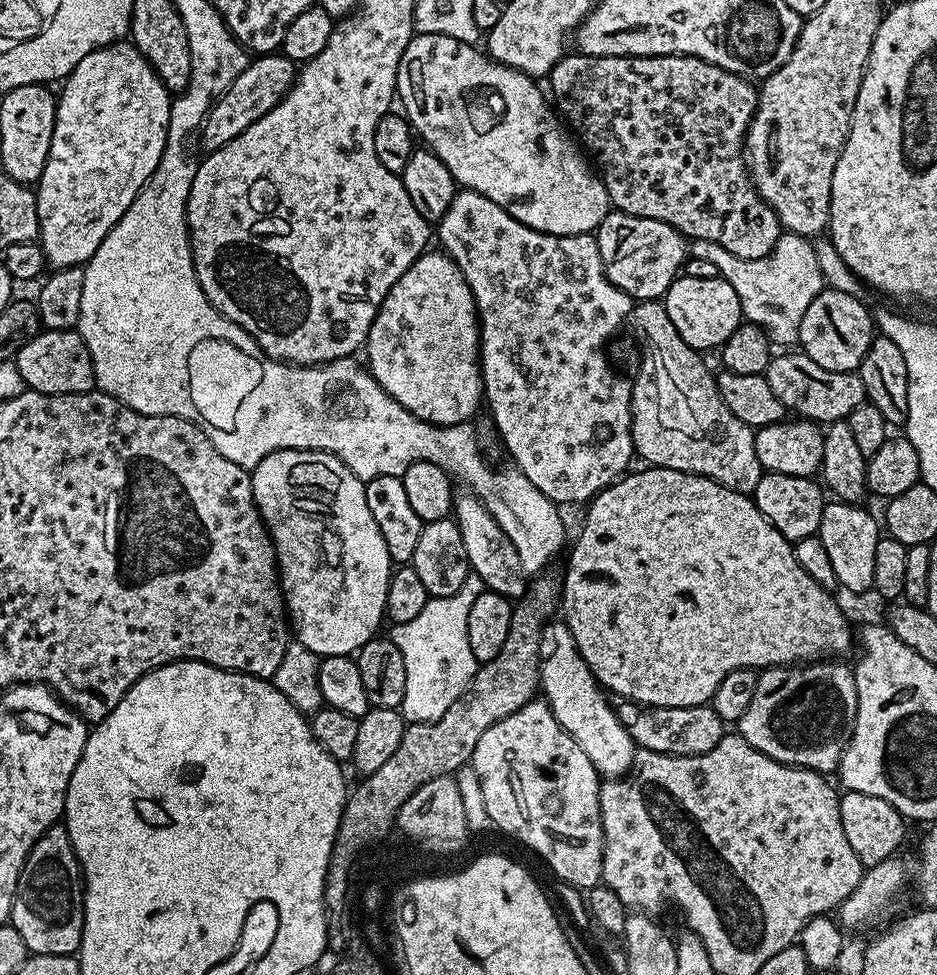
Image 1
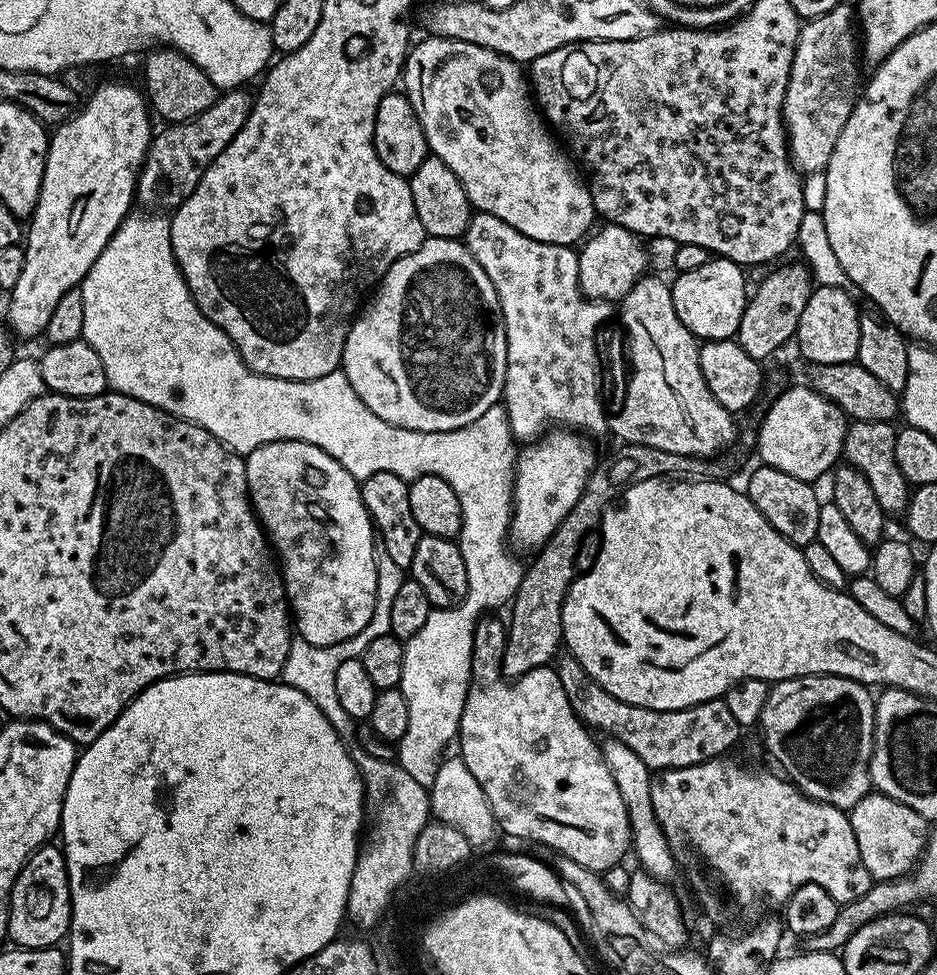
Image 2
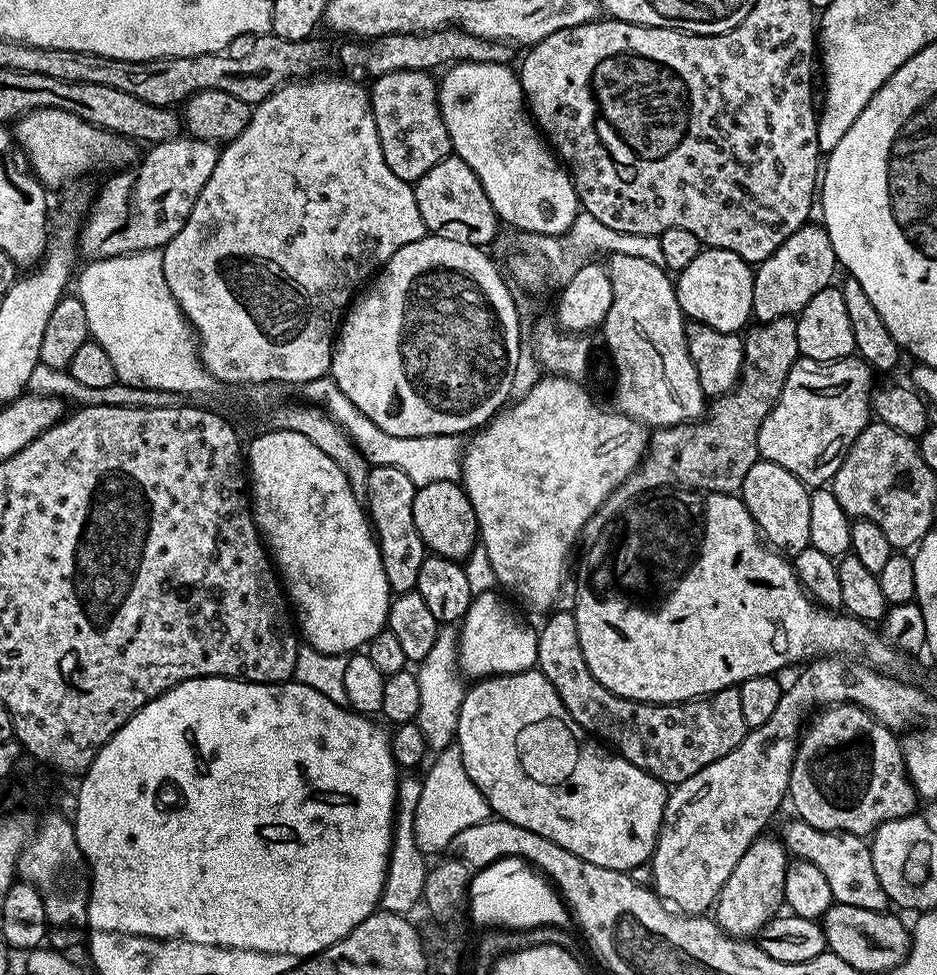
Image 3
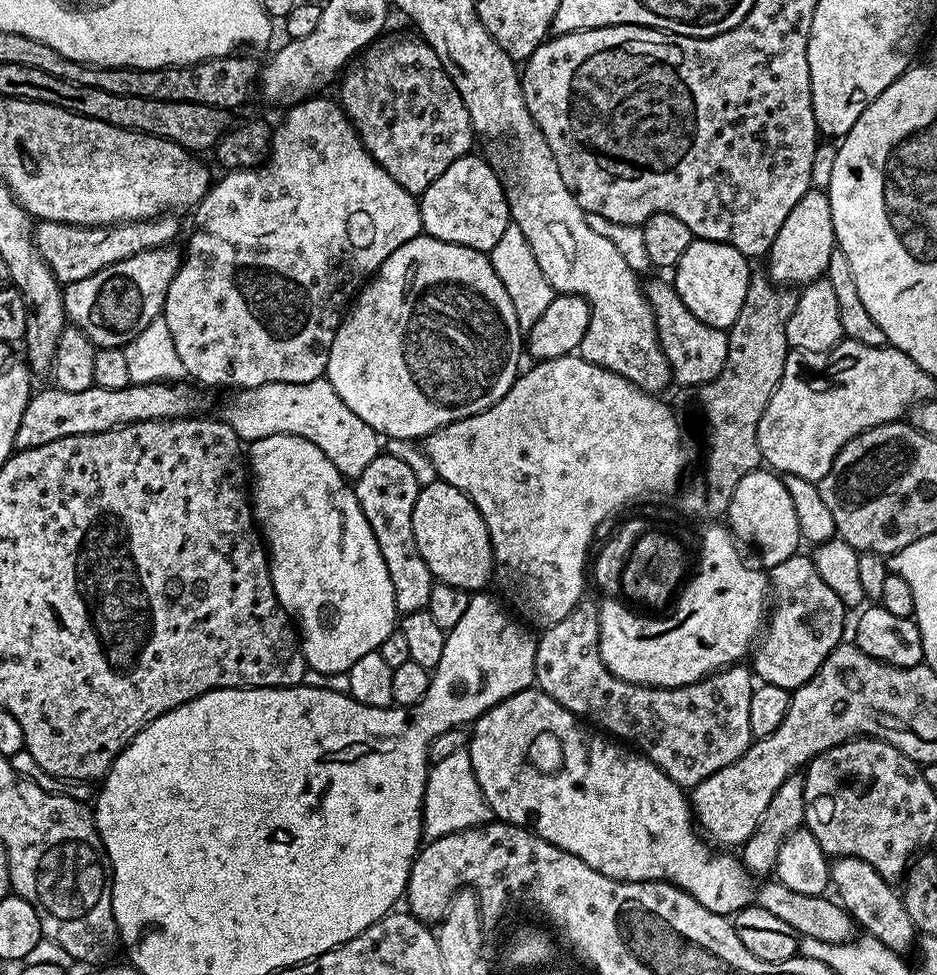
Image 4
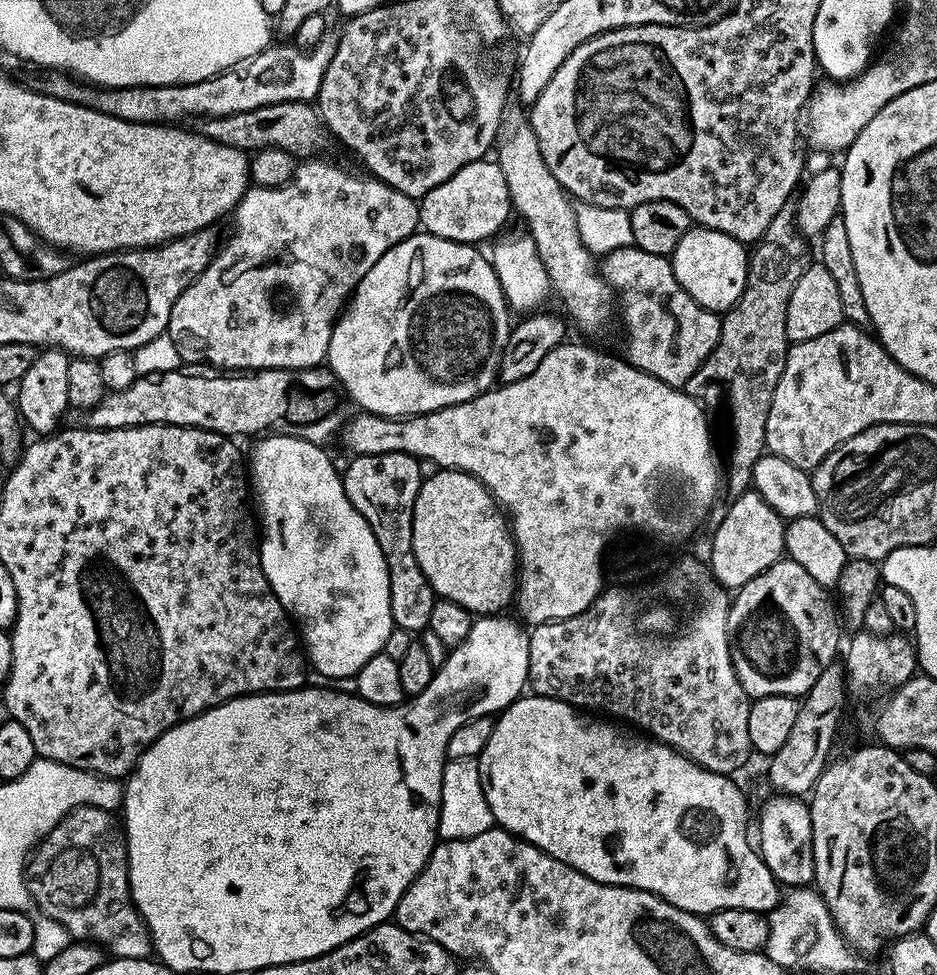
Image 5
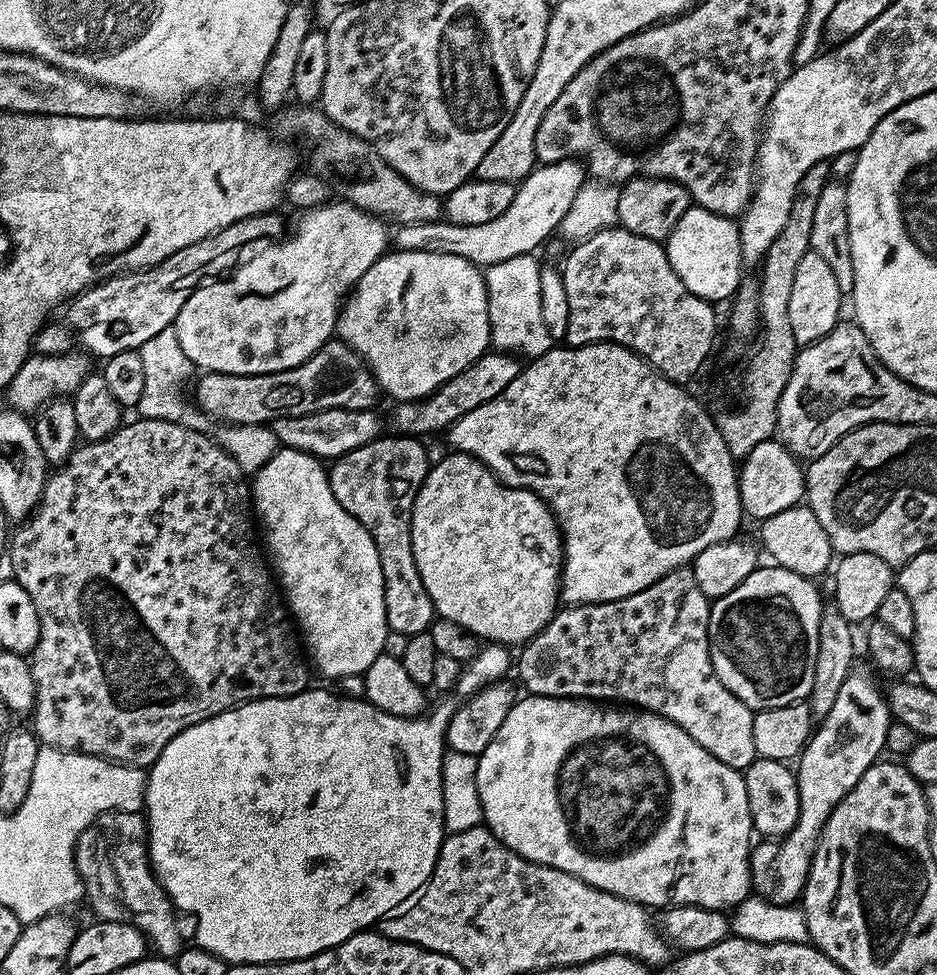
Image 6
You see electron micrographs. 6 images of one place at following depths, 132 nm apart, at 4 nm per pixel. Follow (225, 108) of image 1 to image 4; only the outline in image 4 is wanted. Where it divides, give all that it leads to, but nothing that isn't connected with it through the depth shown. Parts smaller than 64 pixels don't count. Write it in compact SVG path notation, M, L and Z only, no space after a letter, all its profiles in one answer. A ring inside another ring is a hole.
M175 215L154 216L151 220L127 220L125 224L94 228L42 220L33 227L32 237L38 254L42 256L46 266L50 266L54 278L61 285L73 284L82 282L82 278L90 278L90 274L98 274L98 270L122 258L134 258L134 254L142 254L151 248L171 245L175 241L172 239L180 232L180 224L172 216Z

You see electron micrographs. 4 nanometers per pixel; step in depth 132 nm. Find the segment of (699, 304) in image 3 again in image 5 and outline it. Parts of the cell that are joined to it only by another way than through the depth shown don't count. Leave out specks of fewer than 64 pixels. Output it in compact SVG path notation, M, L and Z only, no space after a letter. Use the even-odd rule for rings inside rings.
M693 226L678 242L670 257L674 278L706 310L723 314L733 308L743 294L747 282L749 249L739 244L730 234L722 234L718 230L710 230Z

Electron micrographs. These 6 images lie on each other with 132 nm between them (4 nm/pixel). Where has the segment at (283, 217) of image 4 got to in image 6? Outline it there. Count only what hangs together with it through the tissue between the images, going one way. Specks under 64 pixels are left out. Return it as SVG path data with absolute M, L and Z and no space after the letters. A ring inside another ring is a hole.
M339 198L301 211L299 216L293 232L291 229L283 238L256 250L261 252L253 251L253 256L249 260L247 257L227 278L202 284L186 298L186 306L178 310L174 327L182 354L186 354L197 369L235 376L281 372L306 362L333 339L336 318L348 293L356 287L362 274L385 255L390 244L390 228L388 232L389 225L381 217Z

